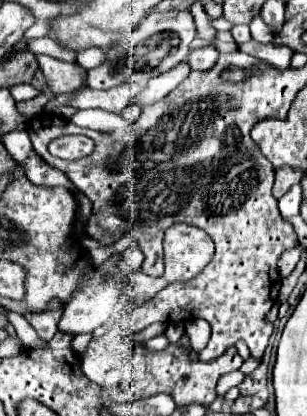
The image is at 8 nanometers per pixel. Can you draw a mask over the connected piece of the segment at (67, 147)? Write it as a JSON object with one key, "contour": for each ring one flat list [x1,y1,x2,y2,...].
{"contour":[[65,135,57,137,49,143,49,153,61,159,81,159,93,151,93,141,81,135]]}

